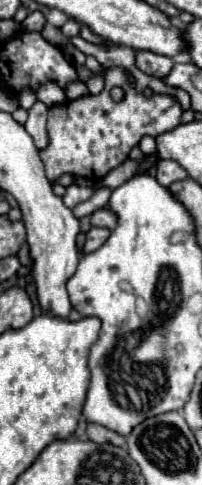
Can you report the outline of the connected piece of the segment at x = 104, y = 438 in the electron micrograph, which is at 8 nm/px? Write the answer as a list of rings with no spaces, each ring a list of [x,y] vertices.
[[[94,423],[88,425],[86,435],[88,435],[90,441],[96,441],[96,443],[112,443],[112,445],[118,445],[118,447],[122,447],[126,443],[126,439],[120,437],[118,433],[112,433],[110,429],[106,429],[102,425],[94,425]]]

